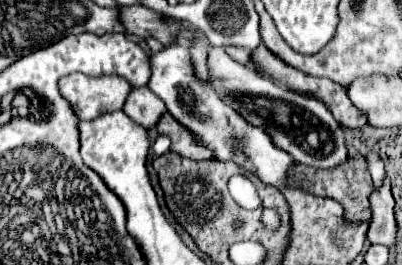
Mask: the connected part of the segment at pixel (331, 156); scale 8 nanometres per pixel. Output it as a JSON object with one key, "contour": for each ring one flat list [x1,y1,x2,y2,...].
{"contour":[[210,47,206,63,210,85,222,97,222,101,230,105,246,123,264,129,270,135,272,143,294,157,294,161,318,169,332,169,348,159,342,127,320,101,302,97,288,87,274,85,254,69,248,69,246,65,230,59,222,47]]}

